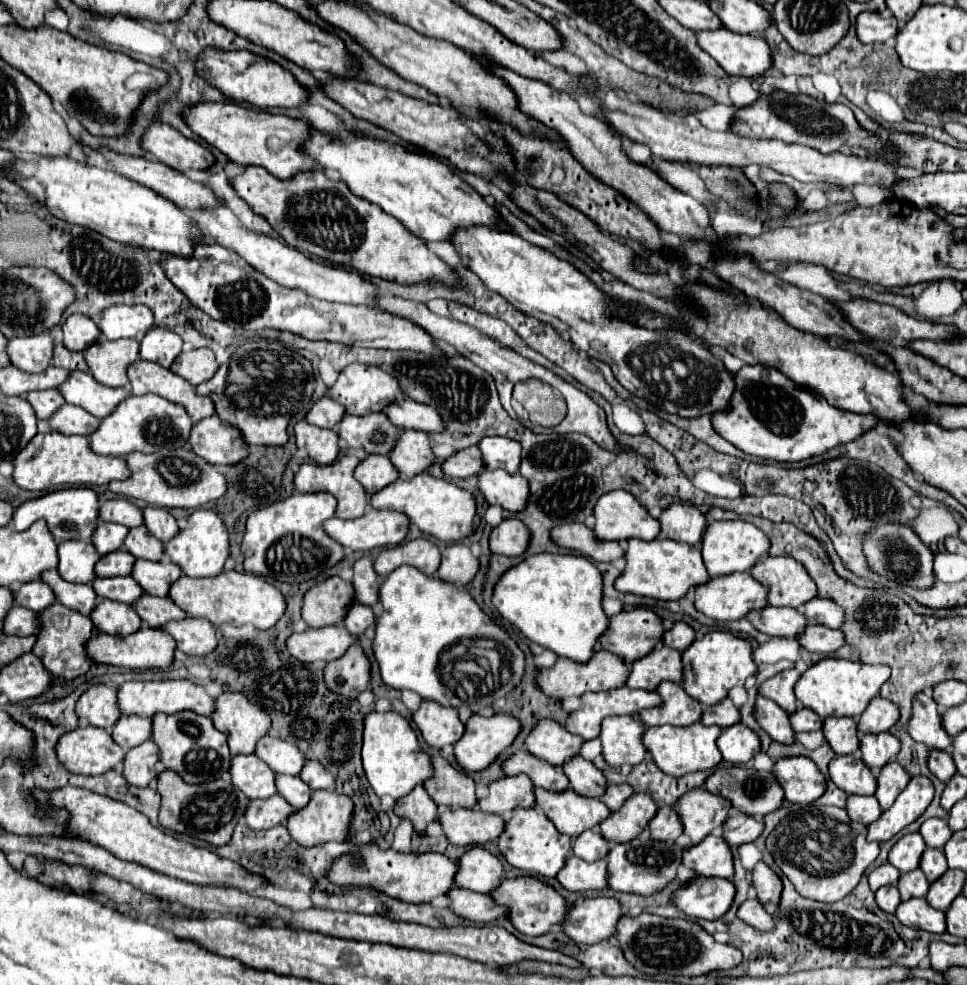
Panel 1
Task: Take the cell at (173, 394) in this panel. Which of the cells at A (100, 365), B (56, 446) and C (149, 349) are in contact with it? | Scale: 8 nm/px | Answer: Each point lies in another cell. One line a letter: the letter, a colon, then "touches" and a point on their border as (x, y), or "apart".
A: touches (126, 372)
B: apart
C: touches (154, 361)

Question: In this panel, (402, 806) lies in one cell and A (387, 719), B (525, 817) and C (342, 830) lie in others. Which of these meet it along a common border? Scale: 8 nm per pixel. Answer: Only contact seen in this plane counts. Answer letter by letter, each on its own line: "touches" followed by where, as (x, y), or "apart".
A: touches (410, 790)
B: apart
C: apart

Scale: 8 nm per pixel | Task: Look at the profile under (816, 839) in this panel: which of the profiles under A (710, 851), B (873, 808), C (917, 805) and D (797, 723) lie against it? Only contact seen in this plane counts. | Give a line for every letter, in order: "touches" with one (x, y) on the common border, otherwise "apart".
A: apart
B: touches (852, 818)
C: touches (867, 837)
D: apart

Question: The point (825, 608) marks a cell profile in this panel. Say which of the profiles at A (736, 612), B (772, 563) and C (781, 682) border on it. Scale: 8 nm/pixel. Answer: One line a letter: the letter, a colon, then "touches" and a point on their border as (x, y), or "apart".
A: apart
B: touches (807, 599)
C: apart

